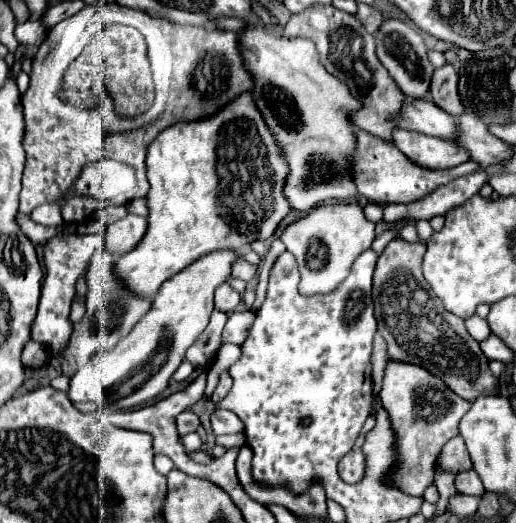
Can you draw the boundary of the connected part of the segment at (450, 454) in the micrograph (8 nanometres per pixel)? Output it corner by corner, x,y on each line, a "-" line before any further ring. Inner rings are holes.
454,436
452,440
448,440
444,444
442,454
438,458
438,464
444,470
454,472
454,474
458,474
460,470
472,468
472,460
468,456
468,450
466,450
466,444
464,444
464,438
462,436

